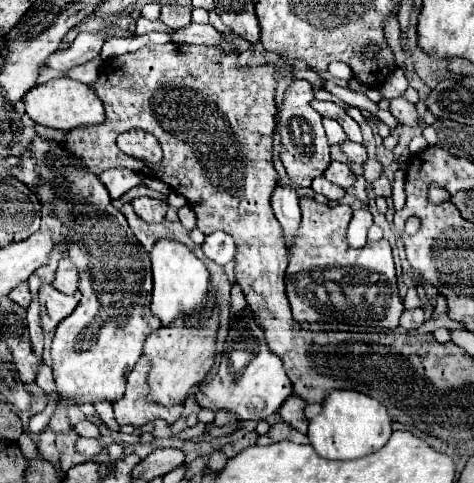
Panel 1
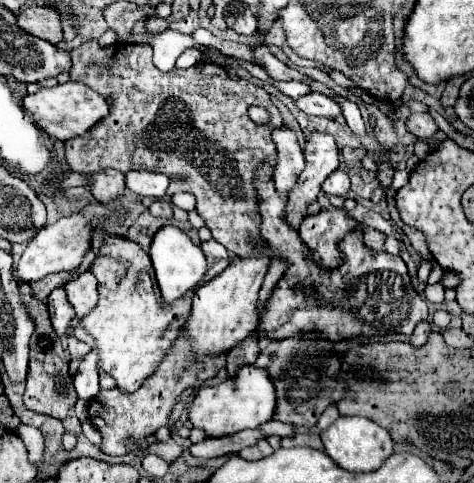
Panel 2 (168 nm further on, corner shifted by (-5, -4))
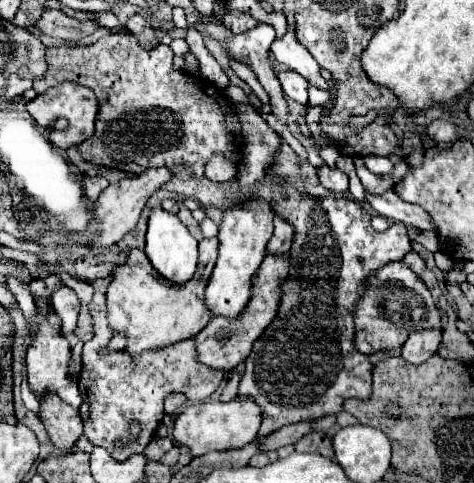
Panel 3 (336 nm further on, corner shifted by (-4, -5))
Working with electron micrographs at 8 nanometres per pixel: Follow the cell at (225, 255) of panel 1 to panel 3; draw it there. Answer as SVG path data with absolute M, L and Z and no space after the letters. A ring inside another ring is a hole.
M202 239L199 241L199 260L197 271L187 285L173 287L171 283L163 281L161 275L153 269L147 255L139 249L131 249L127 261L117 267L107 285L107 323L113 333L125 333L127 345L125 353L133 359L145 351L161 349L185 339L195 337L211 319L209 309L203 303L203 291L211 277L211 271L217 261L217 247L219 239Z

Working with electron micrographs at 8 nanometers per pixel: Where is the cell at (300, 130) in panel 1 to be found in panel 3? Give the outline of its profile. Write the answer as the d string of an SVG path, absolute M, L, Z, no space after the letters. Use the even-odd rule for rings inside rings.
M275 213L275 231L267 243L267 253L285 255L289 253L291 243L293 243L293 225L287 219L283 219L279 213Z

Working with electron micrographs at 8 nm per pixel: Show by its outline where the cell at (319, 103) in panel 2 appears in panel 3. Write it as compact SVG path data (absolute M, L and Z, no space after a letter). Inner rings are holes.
M281 71L281 73L277 73L277 77L281 81L281 87L283 87L285 95L307 107L309 83L299 73L295 73L295 71Z

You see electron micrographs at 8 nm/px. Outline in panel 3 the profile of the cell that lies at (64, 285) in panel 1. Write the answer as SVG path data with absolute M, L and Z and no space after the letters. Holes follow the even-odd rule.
M101 291L93 293L89 313L93 319L93 339L83 345L83 371L79 375L79 391L83 395L83 403L79 407L85 425L83 435L93 445L105 447L115 461L127 461L133 453L143 453L147 443L153 439L153 433L157 431L165 415L163 399L171 391L187 391L189 401L203 401L219 387L221 379L225 379L227 373L201 365L201 361L197 359L195 339L185 339L161 351L149 351L149 355L141 355L137 363L129 363L129 355L121 351L113 351L101 357L99 349L105 347L113 337L107 327L105 295ZM131 421L141 423L141 435L137 441L129 437ZM115 441L123 441L123 447L117 449Z

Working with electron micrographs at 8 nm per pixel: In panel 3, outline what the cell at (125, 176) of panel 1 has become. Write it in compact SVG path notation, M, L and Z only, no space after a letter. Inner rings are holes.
M83 175L81 177L81 185L85 189L85 197L89 201L95 201L101 195L101 191L105 191L109 187L109 181L105 177L101 177L101 175L95 175L95 177Z

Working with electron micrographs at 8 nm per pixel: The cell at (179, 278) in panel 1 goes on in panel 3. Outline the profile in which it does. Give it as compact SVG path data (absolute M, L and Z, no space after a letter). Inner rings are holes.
M155 207L151 211L145 253L157 273L175 285L185 285L197 269L197 239L187 231L187 227L177 219L177 215L171 215L161 207Z

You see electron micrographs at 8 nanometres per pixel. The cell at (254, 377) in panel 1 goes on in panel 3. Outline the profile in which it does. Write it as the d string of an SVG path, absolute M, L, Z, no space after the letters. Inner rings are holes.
M237 395L229 403L203 401L189 405L185 411L181 411L175 417L173 437L177 439L179 445L191 447L193 457L197 457L209 451L227 451L227 449L245 447L247 443L257 439L259 425L261 425L261 407L245 395Z

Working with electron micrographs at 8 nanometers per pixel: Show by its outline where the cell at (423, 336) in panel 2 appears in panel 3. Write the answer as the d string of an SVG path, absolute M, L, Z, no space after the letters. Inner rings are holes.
M425 329L425 331L413 331L405 345L401 347L401 357L409 363L423 363L433 353L437 353L437 347L441 343L443 331L439 329Z

